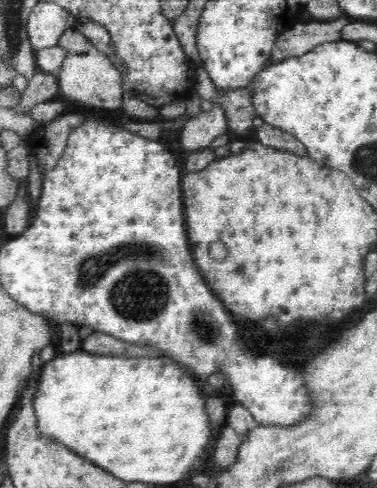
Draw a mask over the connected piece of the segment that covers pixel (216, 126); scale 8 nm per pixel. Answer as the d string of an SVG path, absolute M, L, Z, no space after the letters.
M214 100L214 108L207 113L190 118L181 131L181 143L186 153L198 152L223 133L227 129L227 109L220 104L220 100Z

